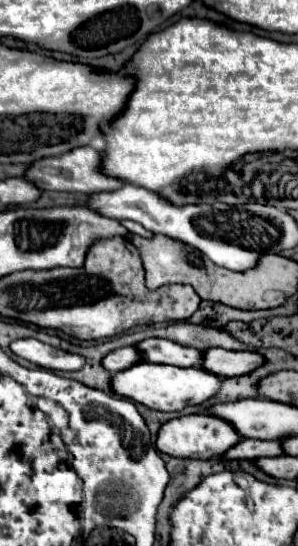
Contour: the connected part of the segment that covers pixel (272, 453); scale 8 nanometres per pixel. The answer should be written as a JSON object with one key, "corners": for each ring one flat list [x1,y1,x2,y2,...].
{"corners":[[241,439,237,445,233,445,229,451,223,453,221,459,225,461,253,461,259,457,279,457,281,445,279,441,245,441]]}

